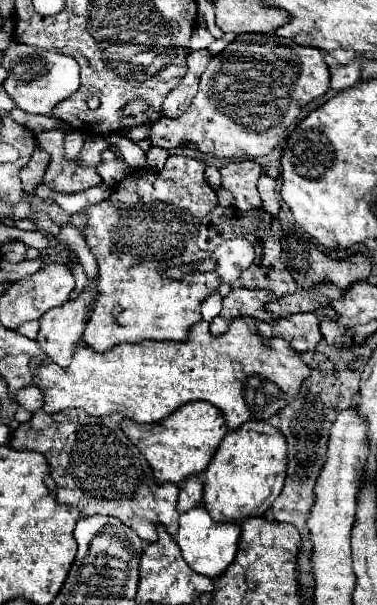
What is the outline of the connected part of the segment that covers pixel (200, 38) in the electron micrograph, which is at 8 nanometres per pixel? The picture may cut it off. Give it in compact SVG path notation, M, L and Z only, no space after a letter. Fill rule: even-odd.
M199 16L199 24L195 26L193 36L191 36L190 50L209 48L213 42L215 42L215 38L213 38L213 36L209 34L209 30L205 28L205 20L203 20L203 16Z

